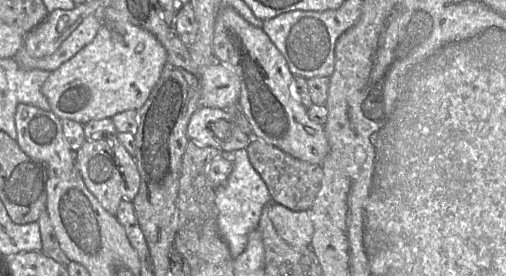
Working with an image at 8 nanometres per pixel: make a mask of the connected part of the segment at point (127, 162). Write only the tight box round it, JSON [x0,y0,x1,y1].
[76,135,140,216]

